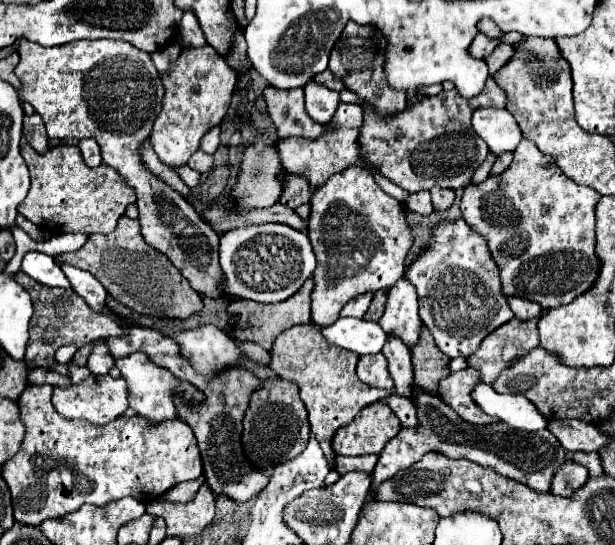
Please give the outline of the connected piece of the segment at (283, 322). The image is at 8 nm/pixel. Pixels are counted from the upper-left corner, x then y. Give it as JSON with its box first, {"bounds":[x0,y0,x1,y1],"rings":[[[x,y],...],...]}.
{"bounds":[229,277,315,349],"rings":[[[311,277],[311,279],[307,279],[307,283],[303,283],[303,287],[295,295],[291,295],[291,299],[285,299],[279,303],[265,305],[265,303],[255,303],[255,301],[231,301],[229,315],[233,315],[233,313],[241,315],[239,323],[235,323],[235,327],[233,327],[233,335],[237,339],[251,339],[251,341],[259,343],[261,347],[271,349],[277,335],[291,329],[293,325],[311,321],[311,291],[313,291],[313,287],[315,287],[315,281]]]}

